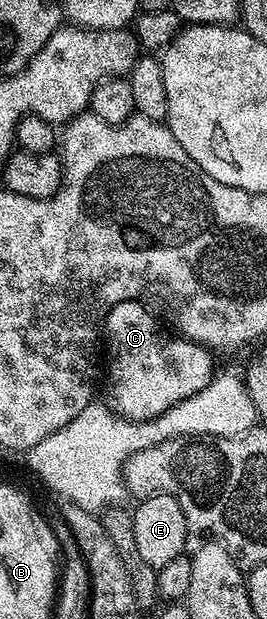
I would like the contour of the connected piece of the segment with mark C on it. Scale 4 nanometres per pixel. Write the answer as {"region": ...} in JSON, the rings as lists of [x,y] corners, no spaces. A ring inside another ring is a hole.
{"region":[[[122,301],[114,305],[104,319],[102,335],[106,343],[108,339],[106,403],[124,419],[156,419],[166,413],[166,409],[206,389],[214,377],[213,352],[200,343],[169,333],[161,320],[142,303]]]}

